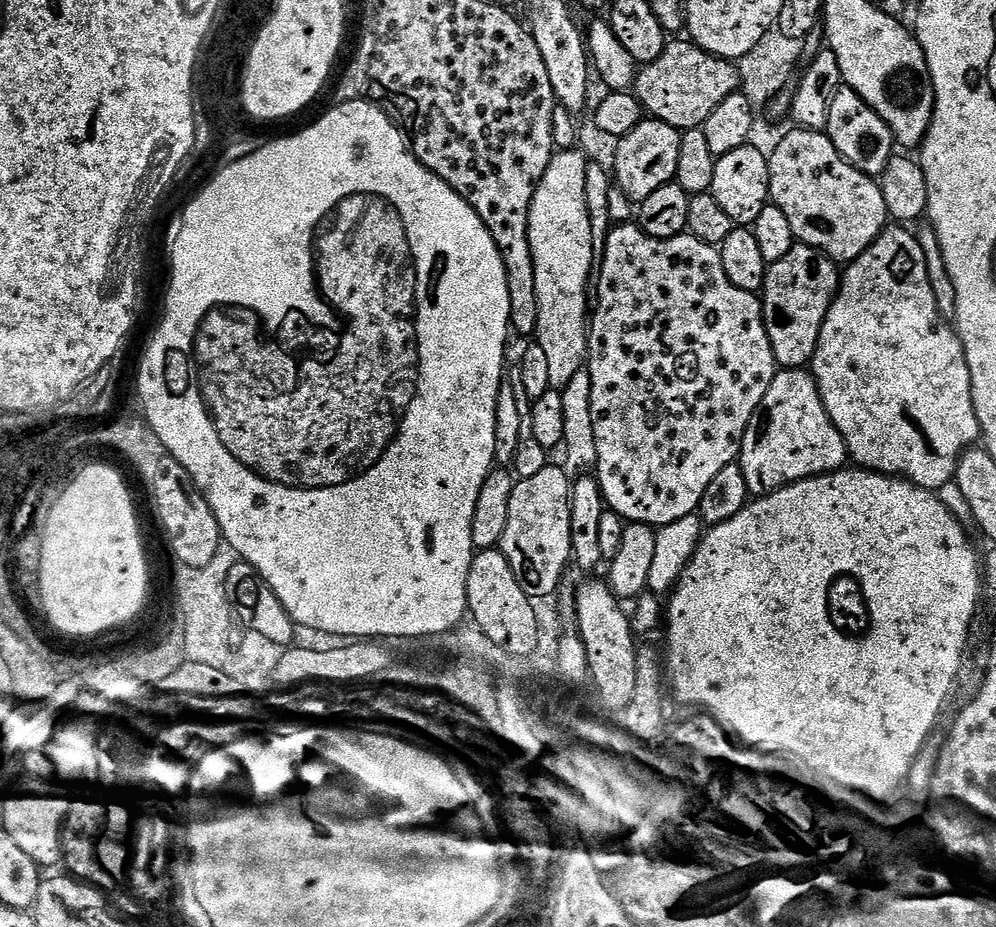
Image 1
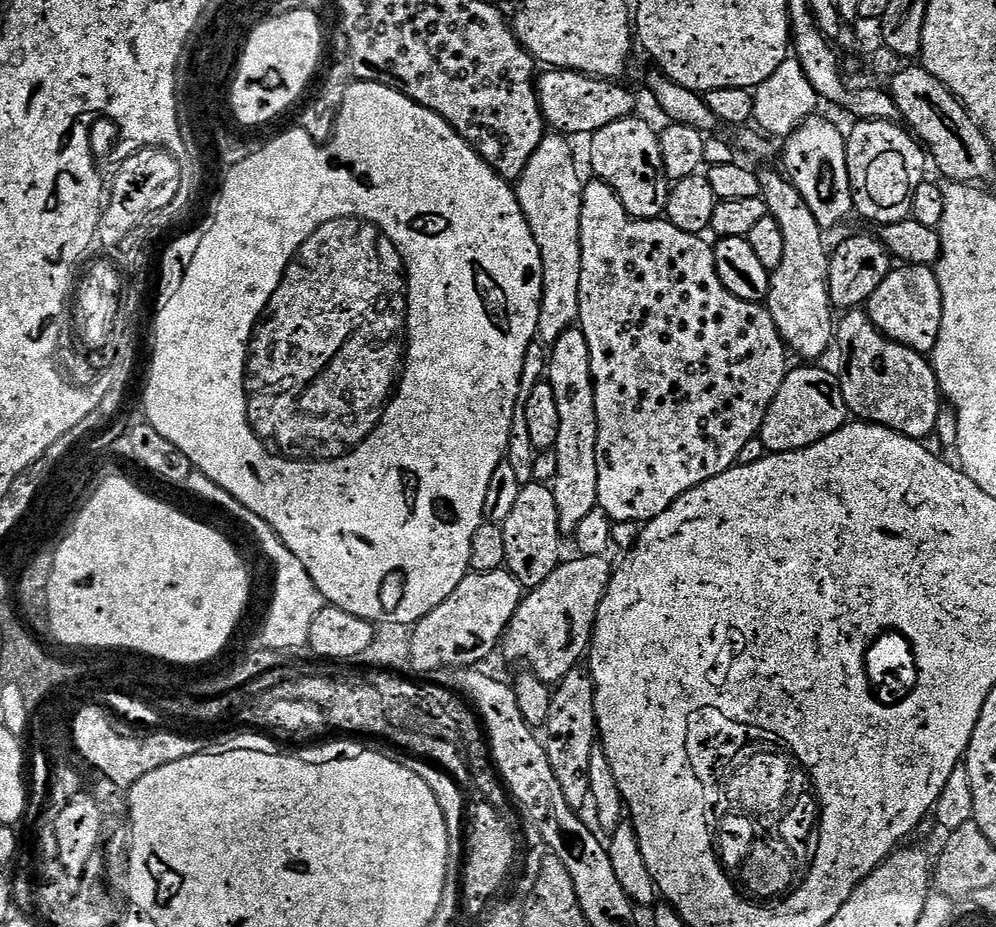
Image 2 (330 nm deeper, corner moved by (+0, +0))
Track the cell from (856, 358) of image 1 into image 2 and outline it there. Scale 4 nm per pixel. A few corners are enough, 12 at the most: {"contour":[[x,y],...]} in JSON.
{"contour":[[893,267],[866,311],[877,330],[921,354],[936,349],[935,271]]}

